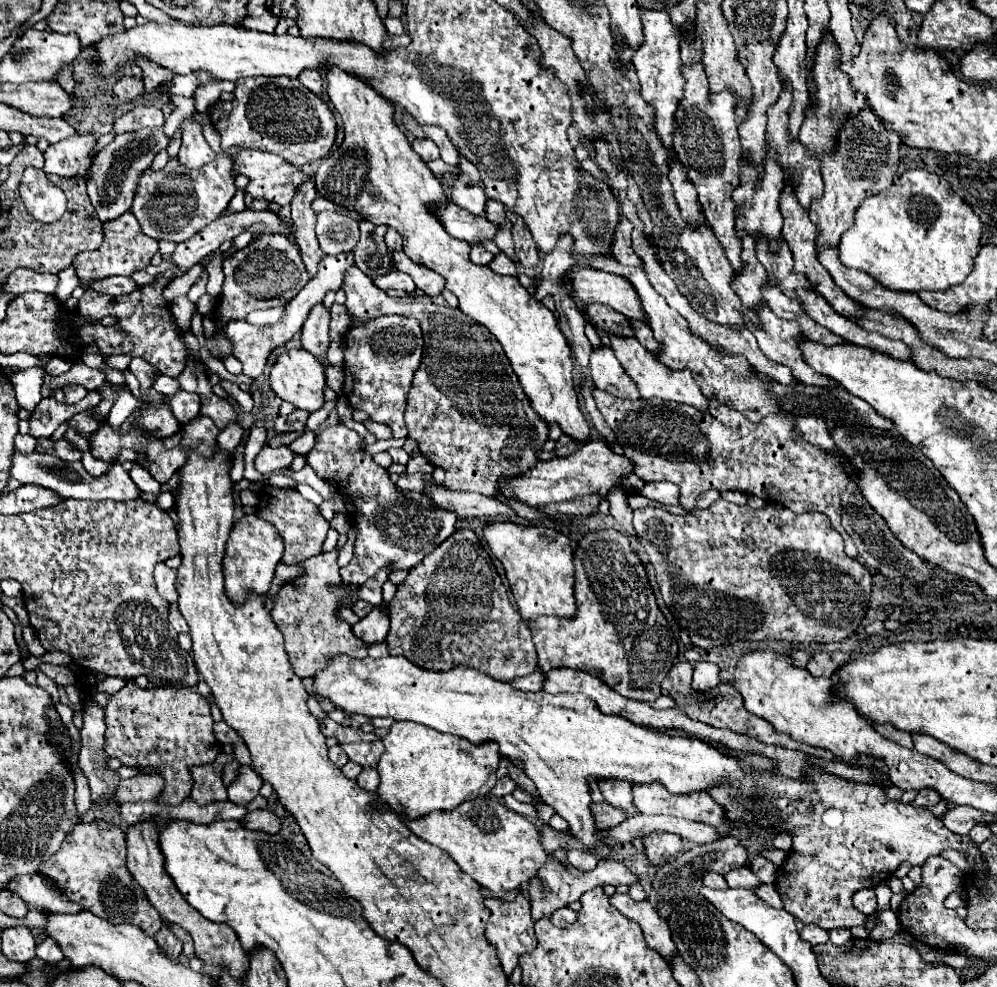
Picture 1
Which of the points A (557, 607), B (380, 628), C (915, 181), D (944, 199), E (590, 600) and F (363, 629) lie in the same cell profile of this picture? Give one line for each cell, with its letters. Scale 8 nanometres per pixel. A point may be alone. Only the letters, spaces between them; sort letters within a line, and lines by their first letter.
A
B F
C D
E

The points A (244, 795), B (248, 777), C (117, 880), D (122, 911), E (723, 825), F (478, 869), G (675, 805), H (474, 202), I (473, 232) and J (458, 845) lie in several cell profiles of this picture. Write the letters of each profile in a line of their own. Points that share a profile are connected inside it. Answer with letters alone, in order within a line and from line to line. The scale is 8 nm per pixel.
A B
C D
E G
F J
H
I

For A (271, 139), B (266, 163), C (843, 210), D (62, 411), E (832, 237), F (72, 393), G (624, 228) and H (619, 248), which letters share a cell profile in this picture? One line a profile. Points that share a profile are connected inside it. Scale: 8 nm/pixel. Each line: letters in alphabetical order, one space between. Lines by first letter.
A
B
C E
D
F
G H

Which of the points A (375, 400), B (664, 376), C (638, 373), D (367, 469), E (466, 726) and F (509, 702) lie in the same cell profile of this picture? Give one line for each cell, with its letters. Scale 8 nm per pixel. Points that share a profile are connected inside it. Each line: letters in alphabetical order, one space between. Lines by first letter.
A
B C
D
E F

